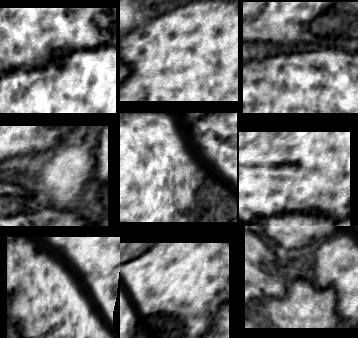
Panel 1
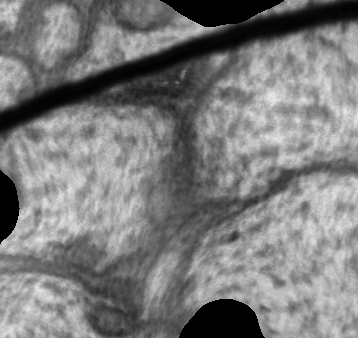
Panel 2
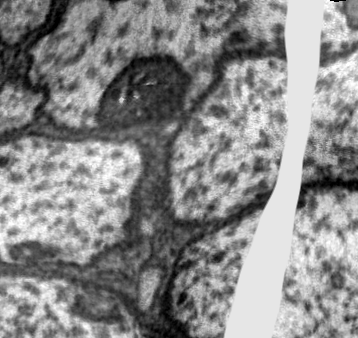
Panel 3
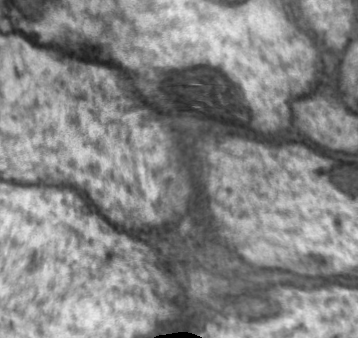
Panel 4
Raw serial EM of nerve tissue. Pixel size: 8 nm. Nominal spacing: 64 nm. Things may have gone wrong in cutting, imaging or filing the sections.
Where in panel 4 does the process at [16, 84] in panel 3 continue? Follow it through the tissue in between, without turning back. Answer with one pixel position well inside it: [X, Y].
[322, 120]

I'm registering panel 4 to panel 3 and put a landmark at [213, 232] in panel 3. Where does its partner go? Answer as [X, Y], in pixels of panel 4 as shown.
[116, 232]

